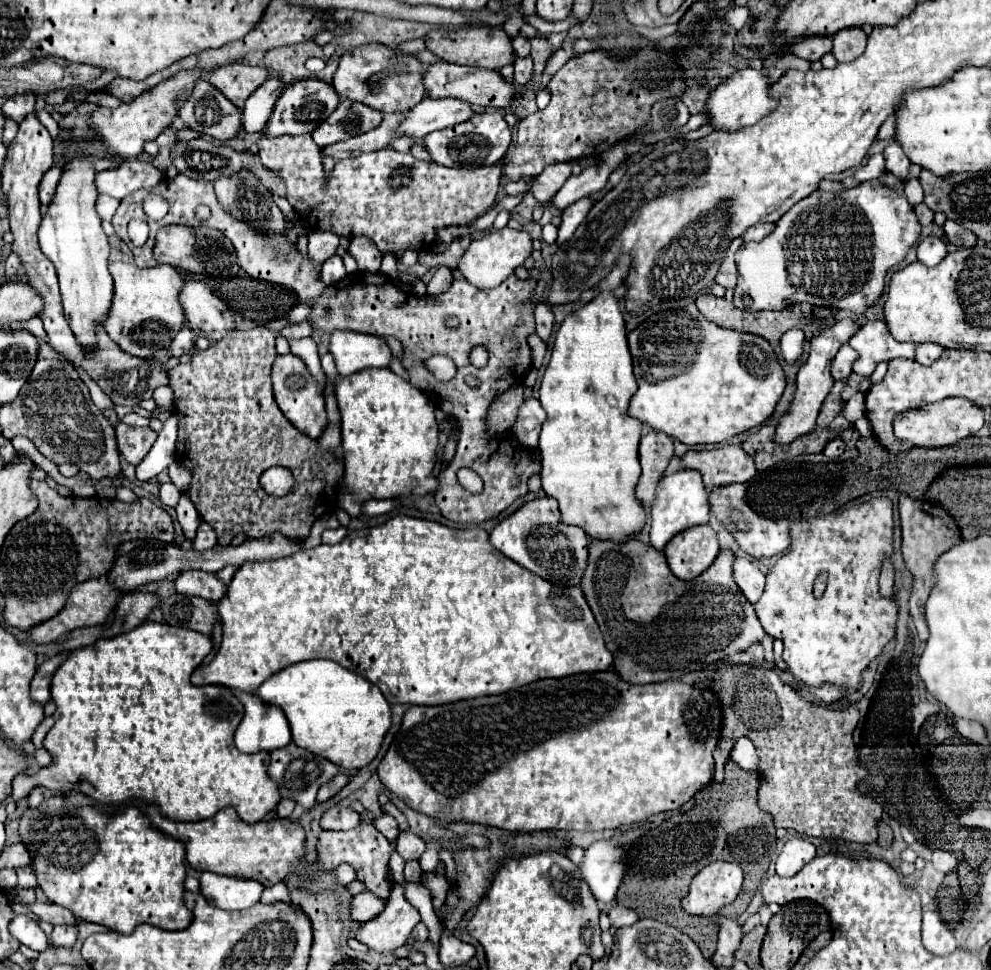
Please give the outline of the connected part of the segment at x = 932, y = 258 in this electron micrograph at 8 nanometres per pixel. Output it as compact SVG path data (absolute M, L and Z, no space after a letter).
M925 237L919 245L917 245L917 259L923 265L937 265L943 257L947 255L947 245L941 237Z

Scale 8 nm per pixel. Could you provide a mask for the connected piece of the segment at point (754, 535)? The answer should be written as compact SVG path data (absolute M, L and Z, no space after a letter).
M735 483L727 487L715 487L709 493L709 501L711 501L711 511L715 513L715 517L733 533L741 549L749 553L751 557L775 557L785 553L791 547L791 537L789 537L791 521L773 521L773 519L757 515L745 501L745 485Z

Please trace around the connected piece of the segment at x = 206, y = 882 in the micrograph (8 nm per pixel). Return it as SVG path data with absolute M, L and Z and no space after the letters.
M205 871L201 875L201 895L209 905L225 911L241 911L255 905L263 893L263 885L251 879L233 879Z

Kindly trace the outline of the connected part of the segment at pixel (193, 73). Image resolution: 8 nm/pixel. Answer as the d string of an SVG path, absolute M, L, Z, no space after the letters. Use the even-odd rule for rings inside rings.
M187 69L167 81L161 81L159 85L147 89L147 93L141 93L131 103L121 103L115 109L99 107L93 113L93 117L91 117L93 125L103 135L105 145L115 153L115 157L113 157L115 165L119 165L121 159L137 157L143 151L143 145L147 141L153 141L165 127L169 127L173 123L173 119L179 111L179 105L183 105L183 101L187 97L191 97L191 89L195 87L195 81L199 81L203 77L203 73L205 73L203 69Z

